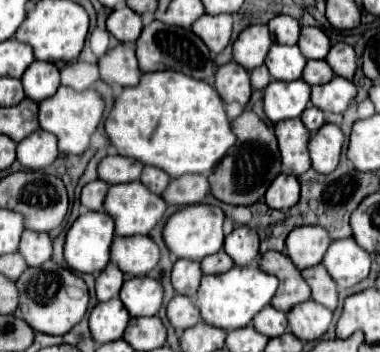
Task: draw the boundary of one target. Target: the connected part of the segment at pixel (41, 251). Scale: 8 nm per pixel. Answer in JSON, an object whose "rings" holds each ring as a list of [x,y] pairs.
{"rings":[[[25,230],[21,236],[19,252],[23,254],[27,266],[41,266],[45,260],[51,258],[51,238],[45,232],[33,232]]]}

